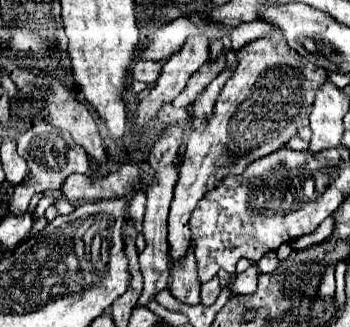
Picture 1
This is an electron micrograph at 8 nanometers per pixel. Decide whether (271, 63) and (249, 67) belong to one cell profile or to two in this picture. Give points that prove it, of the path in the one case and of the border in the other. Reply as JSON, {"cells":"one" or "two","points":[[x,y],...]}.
{"cells":"one","points":[[257,61]]}

